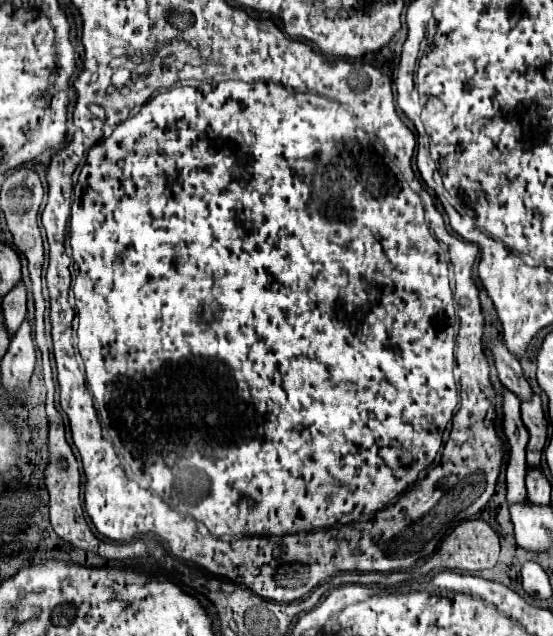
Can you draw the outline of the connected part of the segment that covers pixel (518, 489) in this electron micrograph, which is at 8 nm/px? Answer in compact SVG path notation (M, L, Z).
M508 389L502 393L502 431L508 447L508 465L506 465L506 487L508 487L508 503L516 503L526 499L524 487L524 471L526 471L526 443L528 431L520 419L520 403L516 395Z

